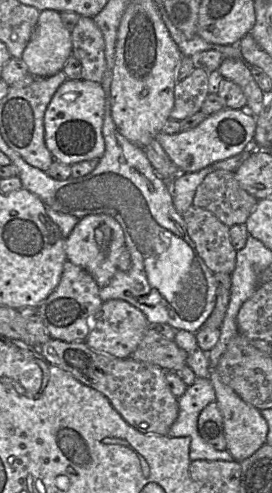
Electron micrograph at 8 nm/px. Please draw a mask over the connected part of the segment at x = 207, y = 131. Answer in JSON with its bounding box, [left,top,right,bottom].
[156,107,256,173]

